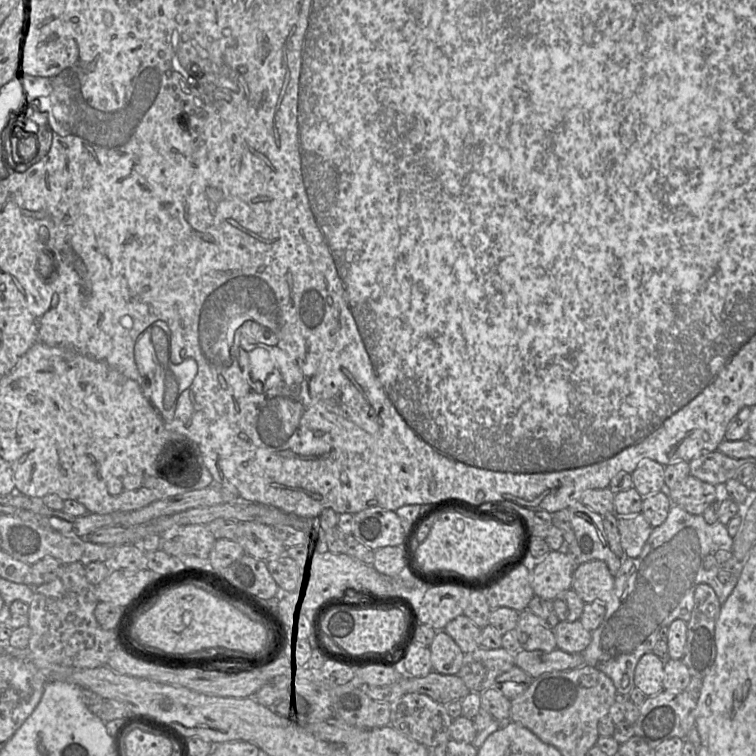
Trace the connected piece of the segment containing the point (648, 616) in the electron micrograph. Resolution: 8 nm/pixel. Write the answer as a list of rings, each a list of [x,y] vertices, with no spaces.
[[[581,501],[573,503],[568,509],[568,516],[570,519],[570,523],[572,525],[574,534],[575,534],[575,540],[572,545],[568,547],[568,553],[570,554],[571,558],[575,562],[576,565],[579,565],[581,563],[593,561],[593,560],[599,560],[603,561],[607,564],[612,574],[615,574],[614,576],[614,589],[612,592],[612,595],[610,599],[605,603],[606,613],[605,618],[602,622],[602,624],[592,631],[591,633],[591,642],[589,646],[581,653],[573,653],[573,654],[581,654],[583,655],[583,658],[585,660],[586,665],[595,667],[601,671],[603,671],[614,683],[615,688],[617,690],[618,694],[628,694],[631,690],[633,690],[635,687],[634,683],[634,674],[635,674],[635,668],[641,659],[641,657],[646,654],[652,652],[653,648],[655,647],[656,643],[659,641],[659,639],[662,638],[662,628],[667,627],[676,619],[688,621],[691,615],[691,612],[694,607],[694,594],[695,590],[698,585],[700,584],[707,584],[710,587],[713,588],[715,591],[717,597],[719,598],[719,601],[721,603],[724,603],[727,598],[732,593],[733,589],[735,588],[738,578],[741,574],[742,568],[743,568],[743,562],[739,562],[734,555],[731,557],[731,561],[728,561],[728,563],[718,569],[718,573],[716,574],[715,570],[706,570],[705,569],[705,558],[708,556],[711,556],[713,553],[715,553],[718,550],[732,550],[733,548],[733,537],[729,534],[726,525],[722,524],[721,522],[715,522],[713,524],[708,524],[702,514],[699,515],[693,515],[688,513],[685,509],[682,509],[680,506],[673,504],[670,508],[669,514],[666,518],[666,520],[657,527],[654,527],[652,529],[652,532],[646,541],[640,555],[638,555],[635,558],[630,558],[627,556],[624,556],[623,558],[618,557],[614,552],[611,550],[605,530],[603,528],[603,521],[608,515],[616,515],[614,512],[606,515],[600,515],[590,508],[583,505]]]

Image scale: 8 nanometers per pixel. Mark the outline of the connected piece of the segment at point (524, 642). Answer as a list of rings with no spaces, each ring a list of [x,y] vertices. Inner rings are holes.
[[[529,610],[520,612],[514,634],[525,651],[557,649],[553,628]]]

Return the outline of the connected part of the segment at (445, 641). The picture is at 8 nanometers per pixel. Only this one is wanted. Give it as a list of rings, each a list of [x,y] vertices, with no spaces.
[[[437,631],[429,649],[433,671],[445,675],[458,674],[465,654],[445,631]]]

